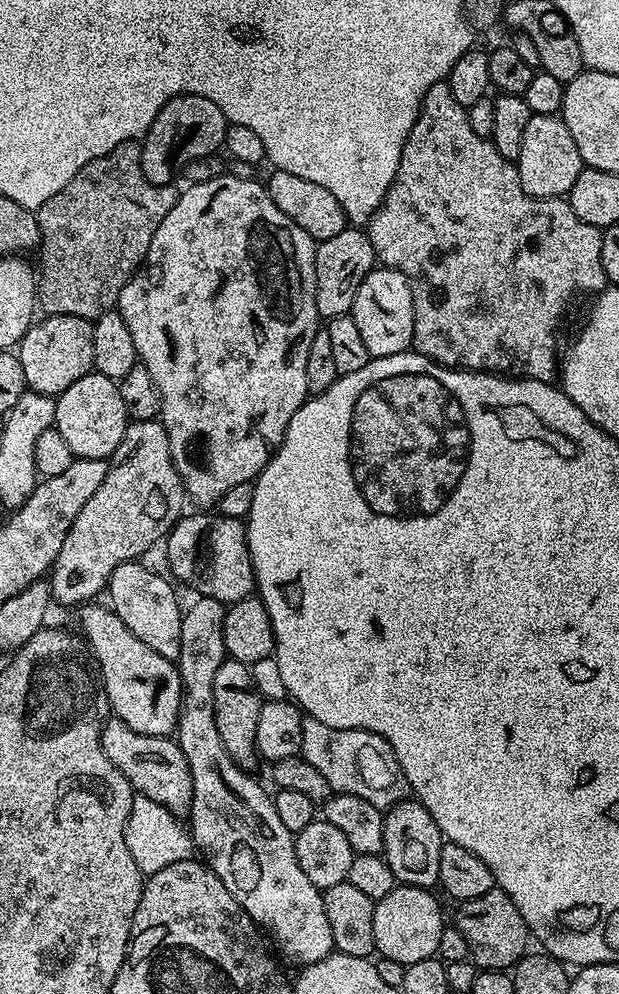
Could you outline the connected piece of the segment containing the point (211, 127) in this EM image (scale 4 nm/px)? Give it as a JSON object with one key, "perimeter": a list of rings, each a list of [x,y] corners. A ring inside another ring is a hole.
{"perimeter":[[[173,96],[162,110],[158,110],[158,118],[150,126],[150,130],[140,144],[140,161],[142,174],[151,184],[172,184],[175,176],[179,177],[184,167],[194,158],[211,156],[221,151],[224,135],[228,129],[228,119],[210,102],[210,98],[201,96]]]}

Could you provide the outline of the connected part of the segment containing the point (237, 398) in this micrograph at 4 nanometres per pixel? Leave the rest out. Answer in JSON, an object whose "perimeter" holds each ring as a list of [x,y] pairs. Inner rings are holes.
{"perimeter":[[[227,174],[218,178],[210,178],[210,182],[188,184],[185,192],[181,191],[174,202],[174,210],[162,218],[162,226],[154,230],[154,238],[150,242],[150,250],[144,263],[122,286],[122,294],[118,311],[126,318],[126,326],[134,338],[134,350],[139,363],[150,370],[150,378],[154,378],[154,386],[158,386],[160,395],[159,419],[170,438],[170,454],[174,466],[184,483],[187,499],[192,500],[197,509],[208,510],[219,505],[222,494],[239,484],[255,481],[269,455],[276,451],[282,442],[286,430],[290,426],[290,418],[309,399],[306,386],[306,358],[310,354],[310,342],[314,342],[314,334],[318,330],[316,314],[316,245],[317,241],[290,222],[278,206],[270,198],[267,187],[259,184],[259,179],[238,178]]]}

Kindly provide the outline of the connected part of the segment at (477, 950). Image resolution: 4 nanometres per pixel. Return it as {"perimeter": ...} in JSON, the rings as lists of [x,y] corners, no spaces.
{"perimeter":[[[493,886],[486,894],[478,898],[461,900],[455,905],[456,921],[454,927],[468,947],[468,956],[477,969],[508,970],[529,951],[530,933],[522,914],[518,914],[518,906],[510,902],[510,898],[501,888]]]}

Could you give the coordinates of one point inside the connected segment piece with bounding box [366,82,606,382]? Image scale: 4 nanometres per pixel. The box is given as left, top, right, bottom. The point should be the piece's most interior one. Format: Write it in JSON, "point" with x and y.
{"point":[492,269]}

